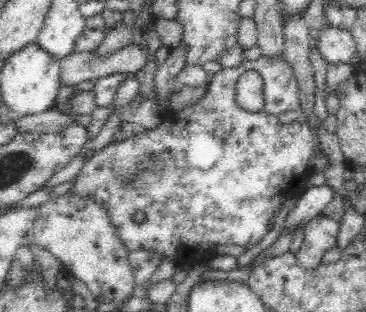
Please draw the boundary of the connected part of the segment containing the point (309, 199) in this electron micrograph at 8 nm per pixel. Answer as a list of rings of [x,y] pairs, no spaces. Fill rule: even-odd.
[[[326,183],[320,186],[310,185],[286,217],[285,227],[288,227],[288,231],[292,232],[296,225],[306,225],[322,214],[322,209],[332,201],[334,193],[333,187]]]

